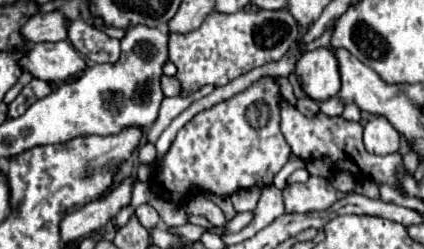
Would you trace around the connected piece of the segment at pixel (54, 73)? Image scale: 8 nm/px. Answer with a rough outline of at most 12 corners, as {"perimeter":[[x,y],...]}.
{"perimeter":[[69,42],[33,44],[23,70],[65,82],[87,62]]}

